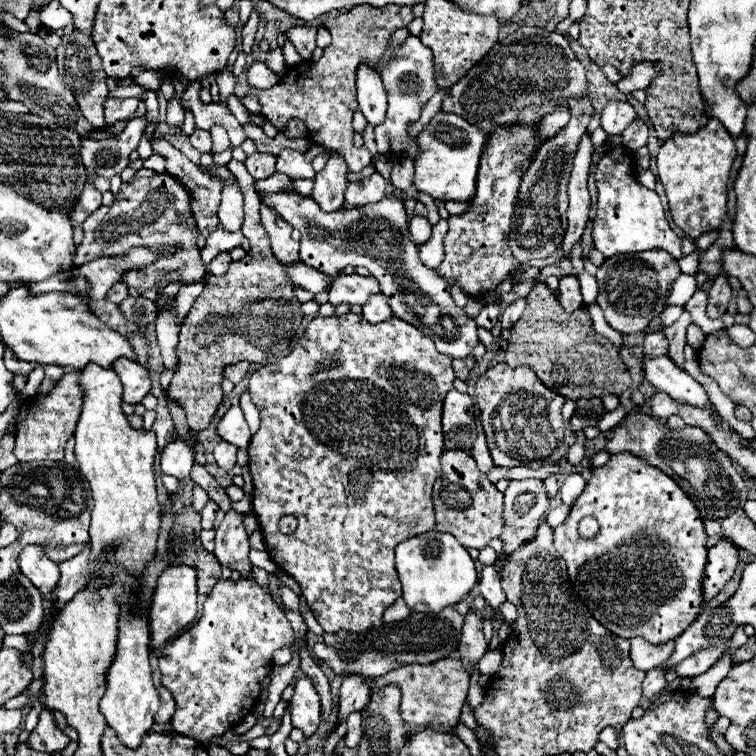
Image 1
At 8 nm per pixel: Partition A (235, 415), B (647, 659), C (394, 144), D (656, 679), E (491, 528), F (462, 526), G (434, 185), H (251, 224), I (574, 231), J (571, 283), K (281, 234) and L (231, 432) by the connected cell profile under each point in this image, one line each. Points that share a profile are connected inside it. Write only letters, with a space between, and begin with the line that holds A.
A L
B
C
D
E F
G
H
I
J
K

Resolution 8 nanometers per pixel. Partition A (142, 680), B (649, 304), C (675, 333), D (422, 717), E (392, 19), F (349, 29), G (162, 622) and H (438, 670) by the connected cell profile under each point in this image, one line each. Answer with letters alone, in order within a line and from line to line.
A
B
C
D H
E F
G

